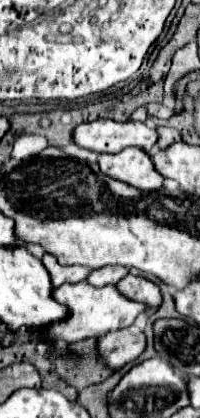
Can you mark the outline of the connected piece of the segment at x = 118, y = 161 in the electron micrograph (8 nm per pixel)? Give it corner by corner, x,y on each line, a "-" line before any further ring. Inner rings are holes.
129,147
117,155
99,155
97,163
101,173
143,191
157,191
163,185
163,177
155,171
149,155
141,149

